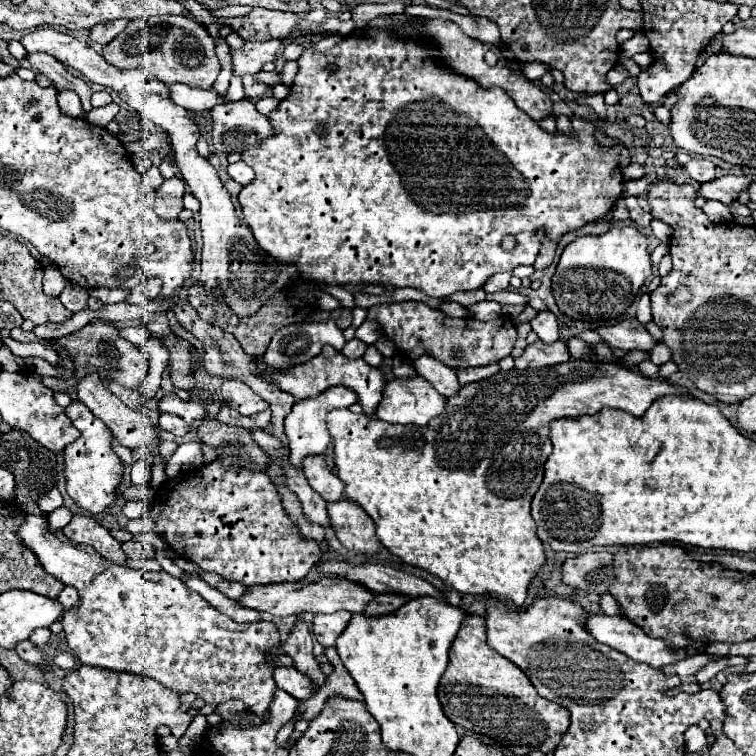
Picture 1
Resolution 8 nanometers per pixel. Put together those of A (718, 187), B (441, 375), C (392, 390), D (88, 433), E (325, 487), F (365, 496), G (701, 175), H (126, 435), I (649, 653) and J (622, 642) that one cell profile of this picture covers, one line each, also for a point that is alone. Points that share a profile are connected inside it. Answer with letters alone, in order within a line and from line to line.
A
B
C
D
E
F
G
H
I J

